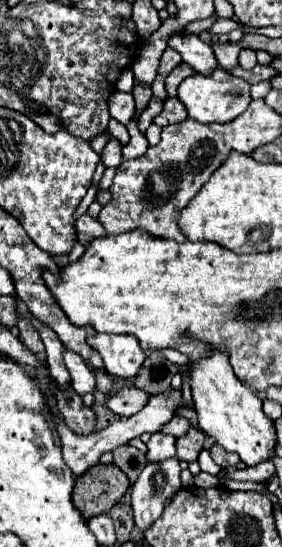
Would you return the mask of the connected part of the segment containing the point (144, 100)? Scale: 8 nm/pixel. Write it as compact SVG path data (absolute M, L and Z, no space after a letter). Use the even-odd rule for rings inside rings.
M134 84L134 90L132 90L132 94L134 94L134 100L136 100L136 112L134 112L134 120L138 120L140 118L140 112L148 106L148 102L150 102L150 98L152 98L152 90L150 90L150 86L144 86L144 84Z

